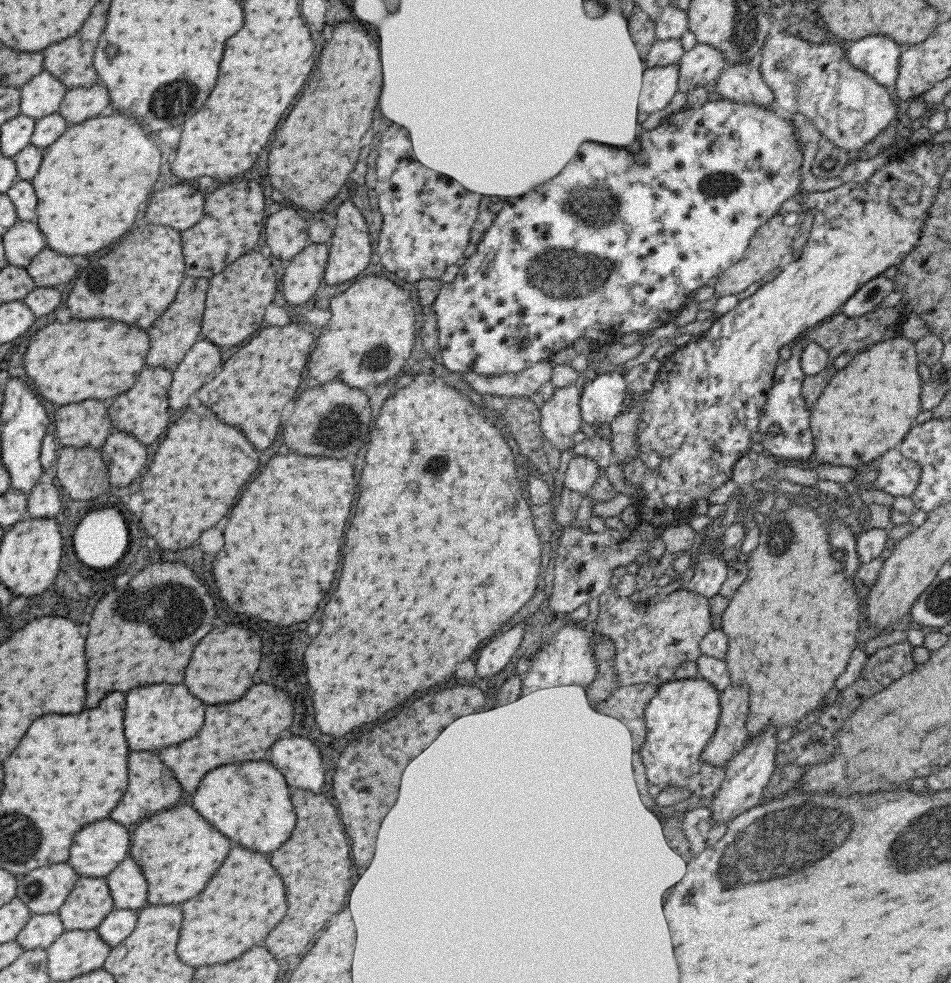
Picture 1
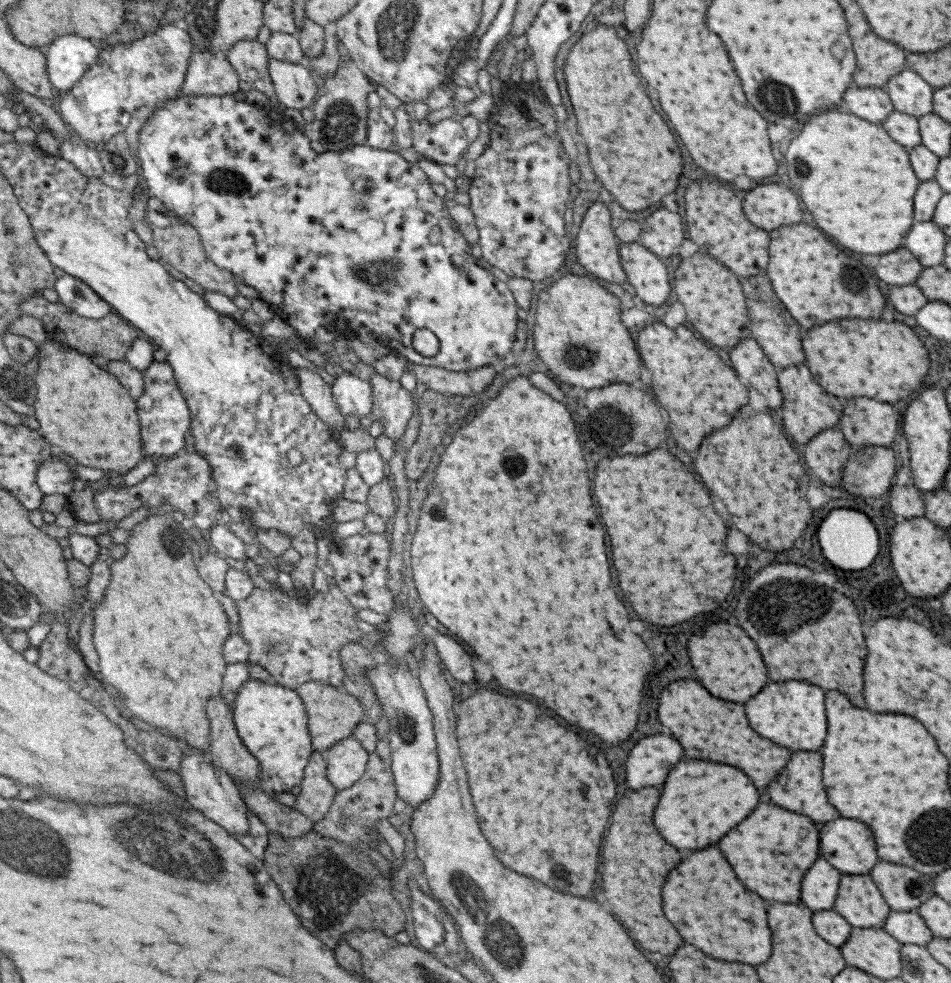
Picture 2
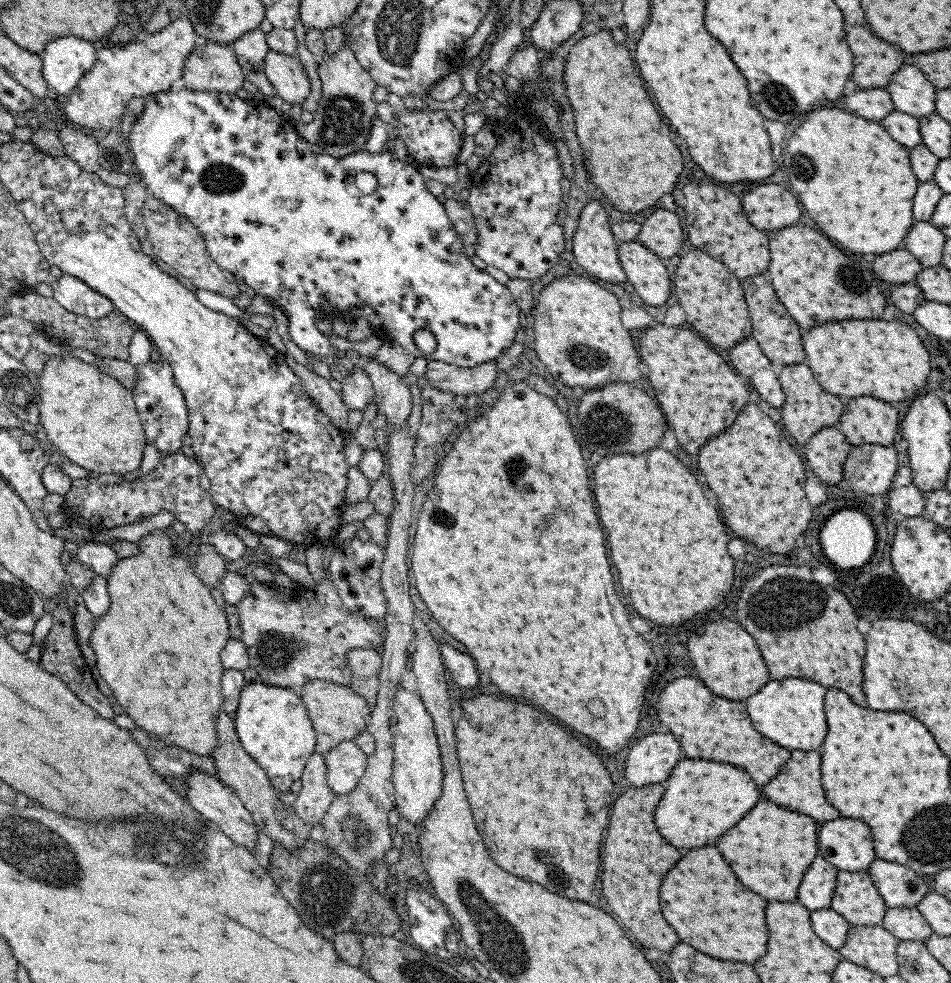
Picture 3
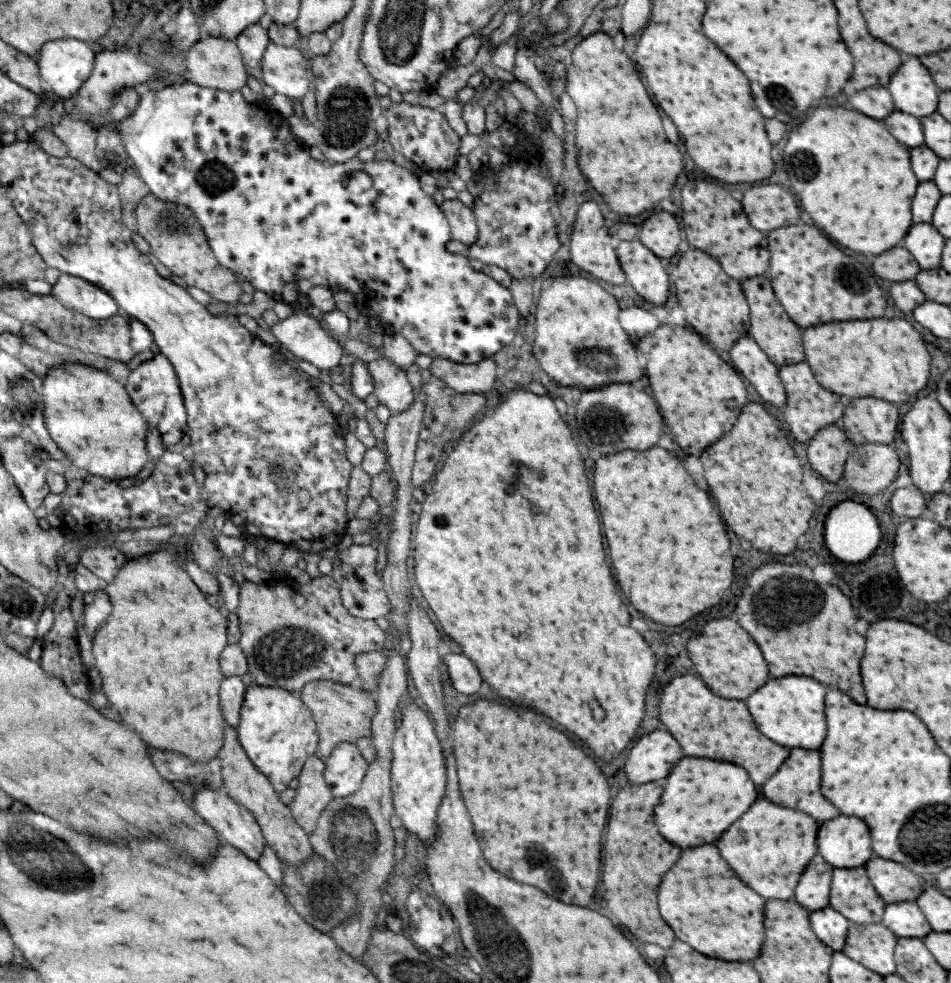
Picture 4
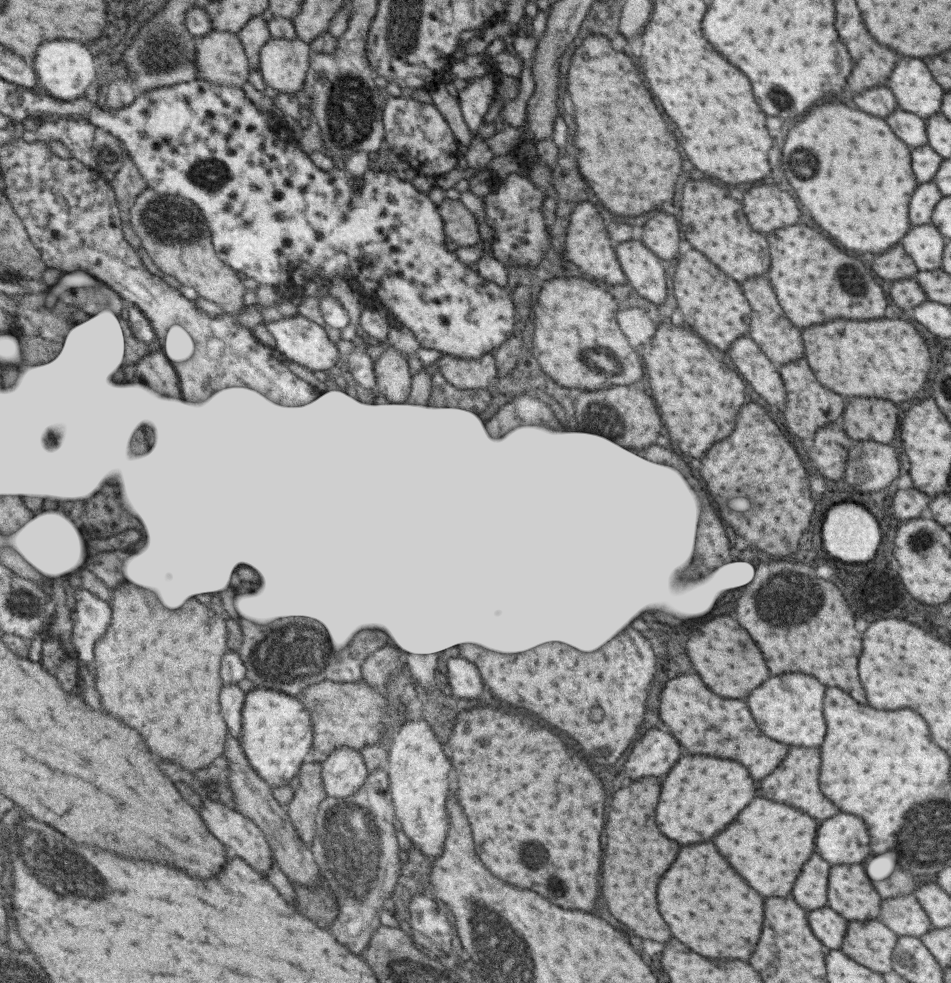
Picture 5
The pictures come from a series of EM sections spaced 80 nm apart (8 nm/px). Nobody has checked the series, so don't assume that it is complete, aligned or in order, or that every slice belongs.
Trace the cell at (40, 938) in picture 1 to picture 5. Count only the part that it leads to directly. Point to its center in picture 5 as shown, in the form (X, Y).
(904, 916)

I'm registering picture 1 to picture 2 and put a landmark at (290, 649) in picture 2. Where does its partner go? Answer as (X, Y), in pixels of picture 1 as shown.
(660, 649)

